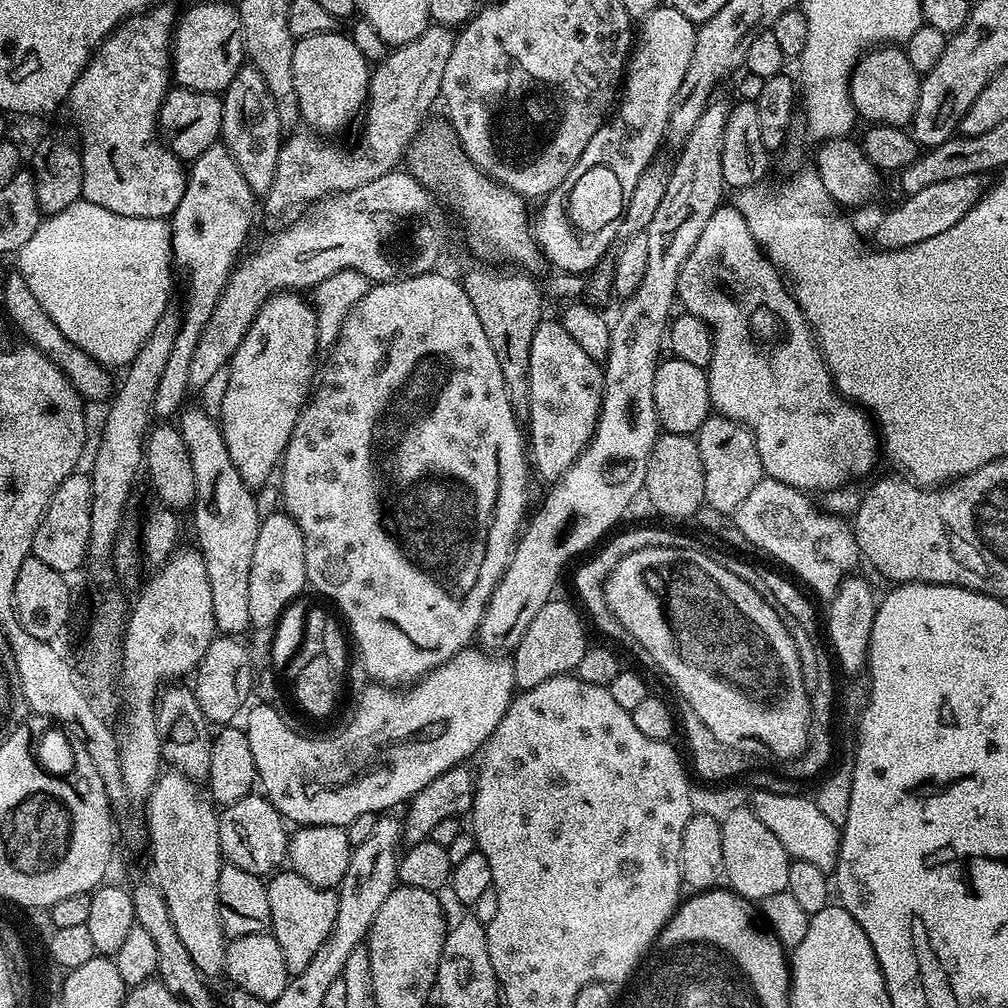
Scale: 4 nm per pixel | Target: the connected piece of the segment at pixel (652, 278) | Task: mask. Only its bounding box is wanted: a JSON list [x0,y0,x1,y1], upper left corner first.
[478,103,729,649]

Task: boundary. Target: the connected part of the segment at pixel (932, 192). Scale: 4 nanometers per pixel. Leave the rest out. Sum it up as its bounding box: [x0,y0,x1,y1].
[876,174,986,249]

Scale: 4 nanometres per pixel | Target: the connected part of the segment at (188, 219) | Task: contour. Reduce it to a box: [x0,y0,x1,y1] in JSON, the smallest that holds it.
[152,142,258,421]

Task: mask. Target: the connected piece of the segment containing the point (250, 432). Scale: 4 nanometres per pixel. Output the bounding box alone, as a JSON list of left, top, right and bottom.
[218,290,320,490]

